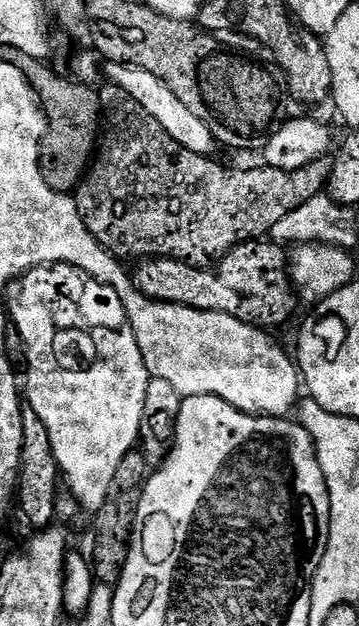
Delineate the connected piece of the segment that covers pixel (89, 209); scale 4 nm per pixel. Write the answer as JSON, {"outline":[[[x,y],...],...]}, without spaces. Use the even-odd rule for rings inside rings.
{"outline":[[[106,83],[103,86],[103,89],[99,88],[97,90],[97,94],[98,101],[102,104],[100,121],[104,126],[104,136],[101,138],[100,148],[97,150],[86,176],[78,184],[76,200],[78,210],[88,227],[88,231],[105,249],[110,250],[119,259],[127,259],[126,257],[138,257],[137,259],[169,257],[172,261],[185,261],[187,265],[195,267],[213,266],[221,261],[234,246],[243,245],[246,241],[265,238],[270,229],[276,227],[276,223],[280,223],[280,219],[284,219],[284,215],[288,215],[288,211],[296,211],[296,207],[308,203],[308,199],[319,196],[325,190],[326,181],[330,177],[330,172],[334,166],[333,160],[329,156],[316,159],[299,169],[272,169],[269,167],[261,167],[262,169],[225,169],[220,162],[214,161],[215,159],[201,157],[199,153],[188,151],[183,145],[176,143],[176,139],[172,139],[172,135],[168,135],[168,131],[164,131],[164,127],[160,127],[160,123],[156,123],[156,119],[152,119],[147,113],[143,113],[142,105],[136,103],[136,99],[132,99],[132,95],[128,95],[128,91],[124,91],[119,85],[113,83]]]}

